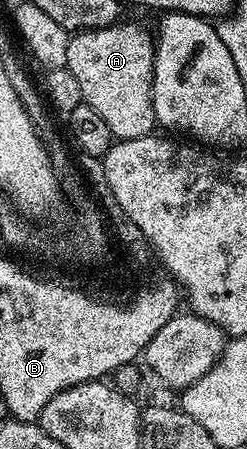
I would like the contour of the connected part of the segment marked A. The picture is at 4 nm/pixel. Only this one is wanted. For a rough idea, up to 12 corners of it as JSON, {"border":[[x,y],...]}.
{"border":[[75,33],[66,66],[116,140],[149,135],[154,36]]}

